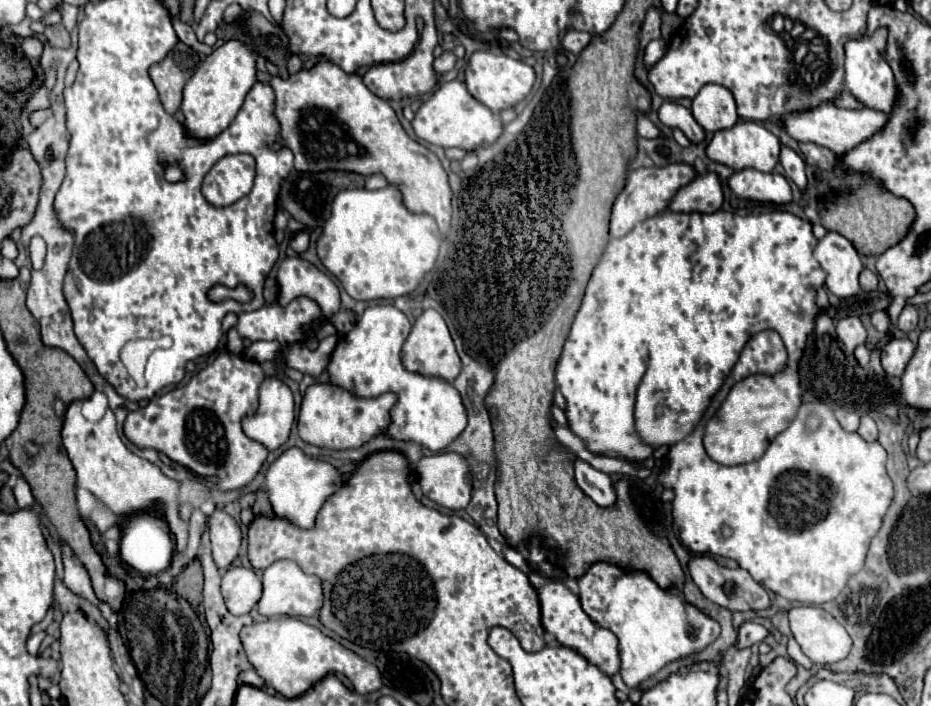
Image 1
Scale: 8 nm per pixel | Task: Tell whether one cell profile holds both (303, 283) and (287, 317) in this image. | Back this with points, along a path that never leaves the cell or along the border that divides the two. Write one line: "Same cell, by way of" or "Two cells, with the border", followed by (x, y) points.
Two cells, with the border (278, 303), (282, 307), (287, 307), (295, 298), (310, 298), (319, 305), (321, 316), (326, 321)

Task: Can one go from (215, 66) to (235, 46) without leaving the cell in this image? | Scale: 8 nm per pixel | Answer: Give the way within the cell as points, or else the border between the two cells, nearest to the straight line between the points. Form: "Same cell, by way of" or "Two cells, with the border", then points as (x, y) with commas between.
Same cell, by way of (229, 61)

